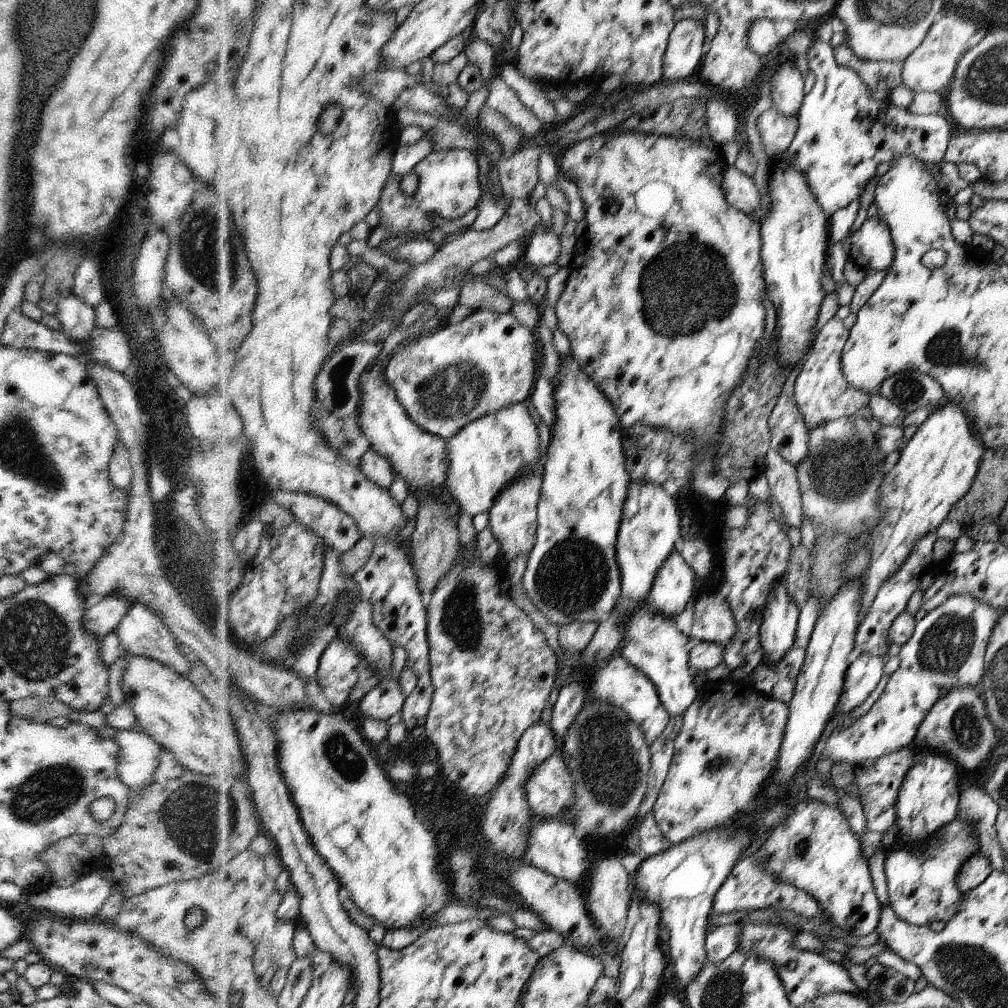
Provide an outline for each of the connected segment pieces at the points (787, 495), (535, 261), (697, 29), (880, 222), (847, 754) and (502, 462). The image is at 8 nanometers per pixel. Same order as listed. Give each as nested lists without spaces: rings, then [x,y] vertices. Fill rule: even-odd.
[[[772,447],[766,455],[765,465],[764,474],[768,479],[777,514],[786,518],[788,527],[800,527],[802,501],[795,466],[785,461]]]
[[[556,231],[550,233],[536,233],[526,240],[523,250],[525,265],[534,270],[556,263],[557,258],[562,256],[560,239]]]
[[[698,17],[678,21],[665,52],[664,79],[673,82],[692,74],[696,65],[702,61],[704,32],[705,23]]]
[[[868,217],[859,230],[857,229],[850,239],[850,259],[865,270],[886,270],[891,265],[894,254],[894,243],[887,222],[882,218]]]
[[[956,595],[930,611],[915,624],[912,636],[902,645],[898,670],[870,710],[846,730],[833,731],[821,754],[836,763],[873,761],[912,745],[929,712],[950,691],[962,687],[980,691],[986,675],[985,652],[989,638],[1004,611],[978,602],[970,595]]]
[[[515,404],[502,411],[489,414],[467,425],[460,435],[455,436],[449,442],[451,456],[451,470],[449,471],[449,490],[461,504],[461,510],[468,516],[476,516],[481,512],[489,512],[498,498],[498,495],[519,477],[532,475],[541,468],[543,459],[540,457],[540,440],[538,439],[537,426],[526,404]]]

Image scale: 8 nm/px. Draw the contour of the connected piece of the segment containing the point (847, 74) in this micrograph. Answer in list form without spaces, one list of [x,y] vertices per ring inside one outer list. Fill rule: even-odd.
[[[815,38],[806,55],[816,82],[803,98],[802,106],[797,112],[799,125],[784,158],[807,176],[807,181],[819,204],[826,211],[826,216],[832,216],[836,211],[848,207],[853,200],[858,199],[864,186],[872,182],[872,176],[876,174],[876,168],[882,162],[892,163],[904,155],[915,156],[921,162],[928,164],[944,161],[950,139],[957,131],[952,126],[954,122],[950,123],[950,118],[942,114],[915,115],[905,108],[890,103],[888,98],[882,101],[875,100],[872,97],[873,91],[859,73],[837,63],[833,47],[829,42],[818,41]]]

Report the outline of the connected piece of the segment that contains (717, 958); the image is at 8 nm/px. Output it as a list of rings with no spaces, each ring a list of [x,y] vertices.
[[[730,923],[709,929],[705,940],[705,949],[710,963],[719,963],[737,950],[739,924]]]

